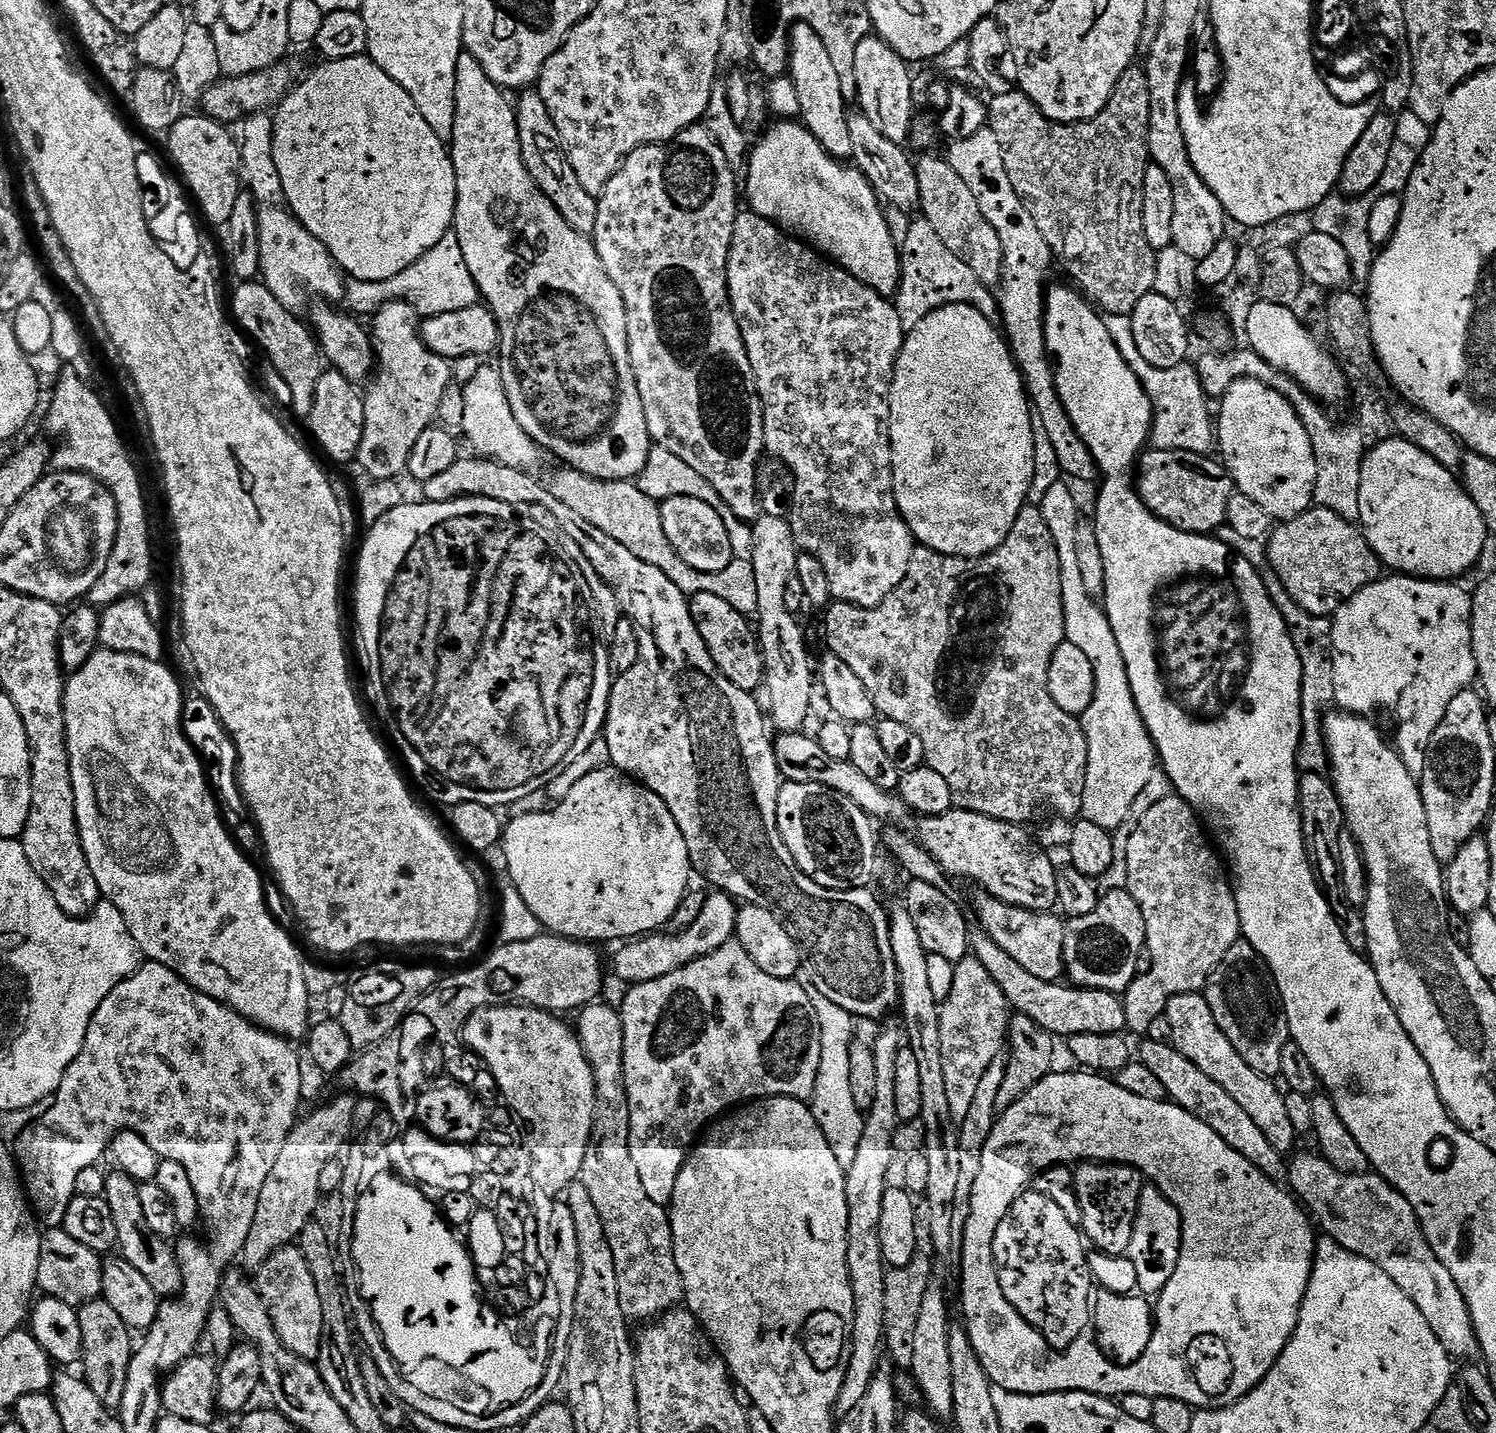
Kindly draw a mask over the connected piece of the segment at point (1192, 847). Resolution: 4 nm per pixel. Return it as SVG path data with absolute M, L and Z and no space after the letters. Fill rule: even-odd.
M1169 794L1169 796L1162 797L1161 800L1154 801L1145 810L1144 817L1137 822L1136 829L1133 830L1132 837L1128 840L1128 884L1126 884L1126 888L1138 902L1144 914L1144 921L1148 926L1148 946L1146 952L1150 960L1152 956L1152 969L1149 972L1148 969L1141 971L1135 982L1128 987L1127 992L1123 993L1122 999L1124 1008L1128 1014L1128 1028L1131 1031L1148 1032L1155 1026L1156 1019L1159 1016L1161 1019L1167 1013L1168 1003L1174 997L1181 996L1187 992L1203 993L1205 991L1204 987L1207 986L1208 979L1215 974L1216 967L1219 964L1221 967L1227 961L1230 946L1234 946L1234 942L1241 939L1240 911L1238 910L1238 902L1236 901L1236 889L1233 881L1230 879L1229 873L1226 871L1226 864L1222 859L1221 853L1214 847L1213 841L1210 839L1209 833L1206 831L1205 825L1202 823L1201 817L1198 815L1196 809L1189 806L1181 796L1175 794Z

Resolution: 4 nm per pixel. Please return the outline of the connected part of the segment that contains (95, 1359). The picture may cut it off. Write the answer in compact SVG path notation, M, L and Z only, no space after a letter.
M102 1298L86 1301L78 1308L78 1326L82 1329L82 1379L101 1398L119 1398L129 1395L127 1378L134 1351L133 1329L122 1322L121 1316Z

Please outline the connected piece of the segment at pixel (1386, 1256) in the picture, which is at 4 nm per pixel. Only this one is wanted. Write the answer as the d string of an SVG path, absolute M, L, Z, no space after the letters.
M1297 1151L1291 1157L1293 1160L1290 1160L1288 1164L1286 1180L1300 1203L1309 1213L1314 1214L1319 1227L1321 1229L1324 1227L1328 1231L1325 1233L1331 1239L1337 1240L1346 1250L1374 1262L1374 1266L1378 1266L1382 1270L1386 1270L1386 1274L1390 1274L1390 1278L1394 1278L1394 1282L1398 1282L1398 1286L1402 1286L1402 1290L1406 1290L1406 1294L1412 1299L1414 1306L1418 1306L1418 1310L1422 1310L1422 1318L1426 1318L1426 1322L1430 1322L1430 1330L1434 1330L1434 1334L1438 1334L1438 1342L1442 1342L1442 1346L1449 1354L1457 1354L1456 1352L1479 1353L1480 1343L1476 1337L1474 1322L1470 1318L1466 1298L1462 1298L1462 1290L1458 1290L1458 1282L1454 1282L1454 1278L1450 1278L1450 1270L1446 1270L1446 1266L1442 1266L1438 1254L1434 1254L1412 1203L1379 1174L1343 1172L1335 1168L1326 1157L1315 1151L1312 1151L1313 1153L1299 1152Z

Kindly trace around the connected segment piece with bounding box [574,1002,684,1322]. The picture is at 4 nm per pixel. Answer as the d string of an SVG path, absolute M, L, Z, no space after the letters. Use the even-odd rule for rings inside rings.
M600 1003L585 1004L578 1012L580 1021L574 1024L596 1083L596 1125L592 1128L592 1140L582 1162L579 1183L584 1184L583 1195L598 1209L602 1226L606 1226L610 1250L614 1250L614 1271L618 1273L618 1298L622 1302L622 1314L630 1322L652 1322L684 1300L684 1283L678 1262L674 1262L674 1238L668 1208L654 1202L654 1198L646 1194L642 1178L638 1175L638 1166L634 1166L634 1158L630 1156L630 1102L624 1081L624 1019L620 1016L619 1007L611 1008Z

